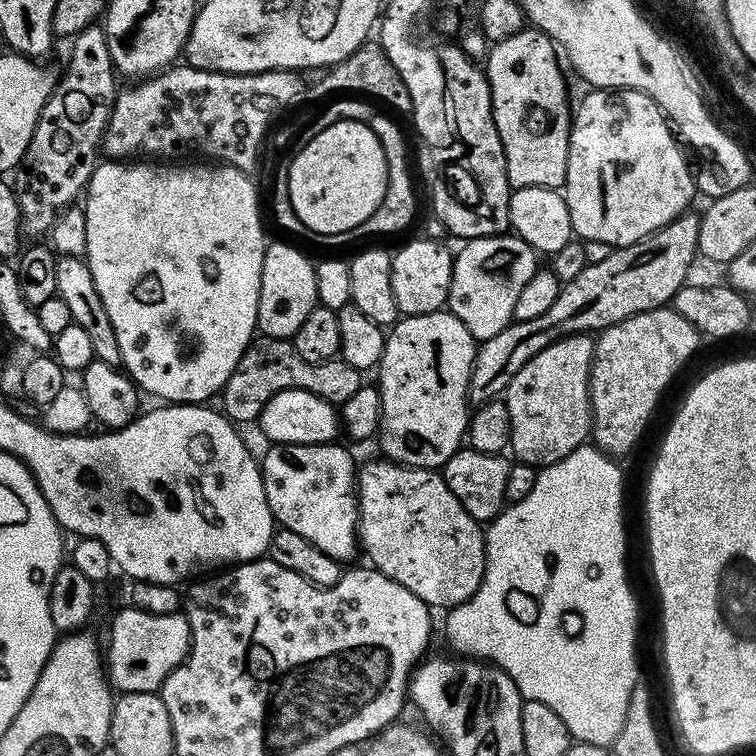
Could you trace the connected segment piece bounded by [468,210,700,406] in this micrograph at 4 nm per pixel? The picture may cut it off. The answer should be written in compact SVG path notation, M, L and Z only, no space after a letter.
M687 210L676 220L636 242L613 249L608 258L588 263L572 281L565 283L554 305L541 317L518 320L508 325L494 338L477 347L472 377L468 383L468 403L472 406L489 404L503 397L510 382L534 354L564 336L596 334L637 313L665 307L679 288L689 279L688 271L698 260L698 230L700 216Z

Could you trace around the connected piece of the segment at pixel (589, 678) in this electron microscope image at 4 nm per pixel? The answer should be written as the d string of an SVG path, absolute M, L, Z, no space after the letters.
M586 442L578 450L574 450L570 454L566 454L566 458L562 458L562 462L554 462L550 466L539 469L536 473L536 481L534 482L534 490L530 490L530 494L526 494L526 498L509 503L504 511L487 525L486 535L484 537L484 577L478 586L478 590L464 604L459 604L456 608L447 609L444 620L444 632L448 635L448 640L452 643L452 648L461 657L472 657L481 662L487 662L497 668L500 668L514 682L514 686L520 691L524 700L533 700L534 702L542 702L545 706L550 706L550 710L554 710L554 714L558 714L558 718L562 718L562 722L566 722L566 730L570 730L573 741L581 744L593 744L602 749L615 745L618 734L622 730L622 726L626 722L626 714L629 712L625 707L625 701L629 701L631 696L628 694L628 688L632 688L632 600L628 600L628 588L624 588L624 572L620 572L620 499L626 495L626 483L624 484L624 476L620 473L620 468L615 459L609 456L607 452L601 452L599 448Z

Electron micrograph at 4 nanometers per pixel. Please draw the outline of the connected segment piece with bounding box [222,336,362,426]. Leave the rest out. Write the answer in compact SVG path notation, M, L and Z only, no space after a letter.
M272 336L253 339L248 349L242 354L238 366L224 383L222 411L229 420L243 426L247 420L255 421L261 410L282 390L297 388L310 394L318 394L331 404L343 406L347 400L358 394L362 383L362 374L354 366L350 366L343 358L327 360L321 364L306 362L294 350L288 340L276 340Z

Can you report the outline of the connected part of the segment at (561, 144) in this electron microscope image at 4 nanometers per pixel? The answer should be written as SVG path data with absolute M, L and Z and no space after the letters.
M525 26L510 38L495 41L486 61L486 75L492 95L492 113L502 138L508 182L513 189L526 186L563 189L567 182L567 154L573 127L573 113L568 112L568 84L560 69L557 45L535 26Z

